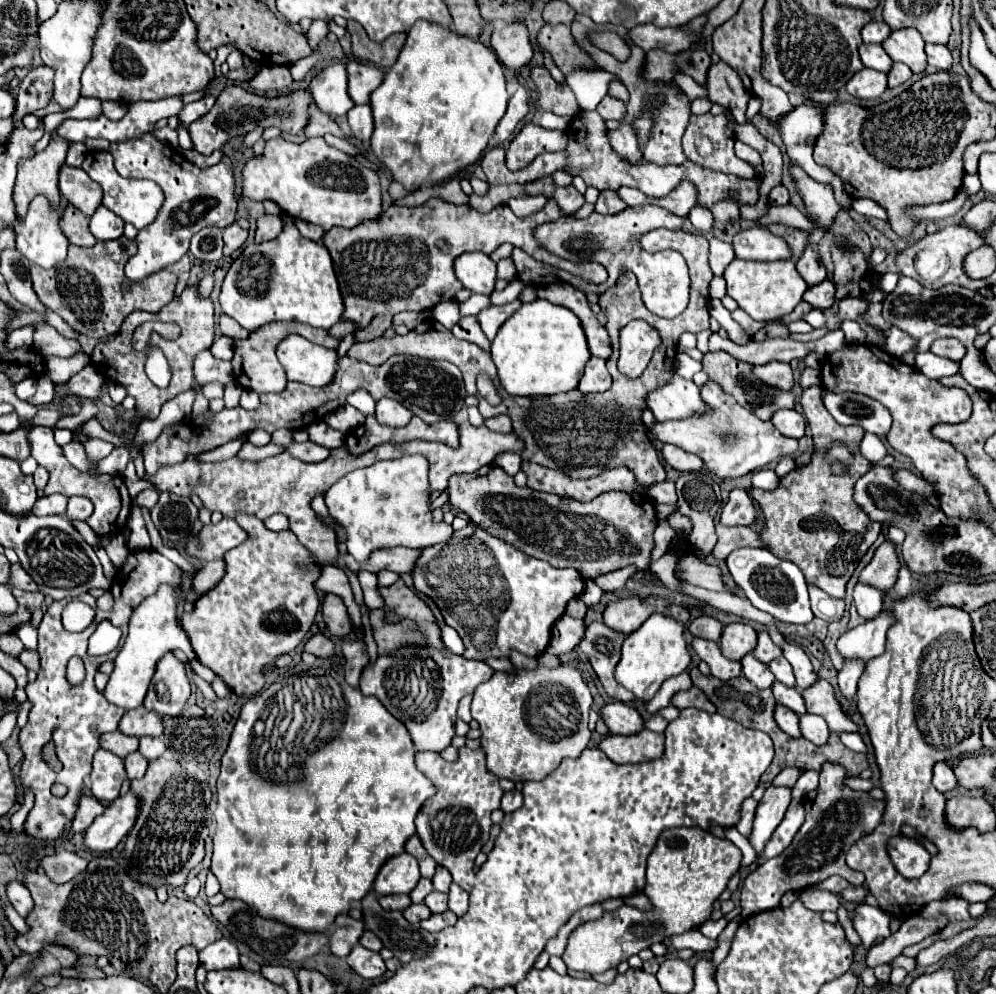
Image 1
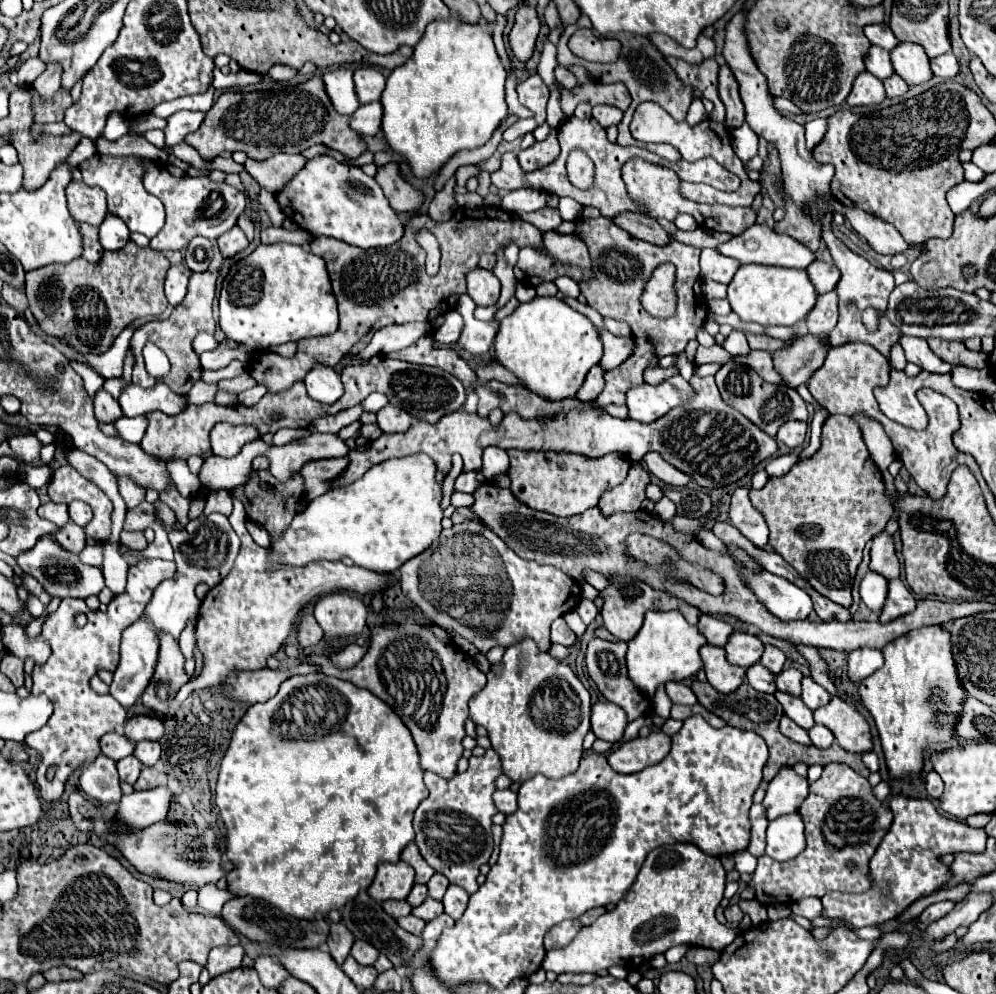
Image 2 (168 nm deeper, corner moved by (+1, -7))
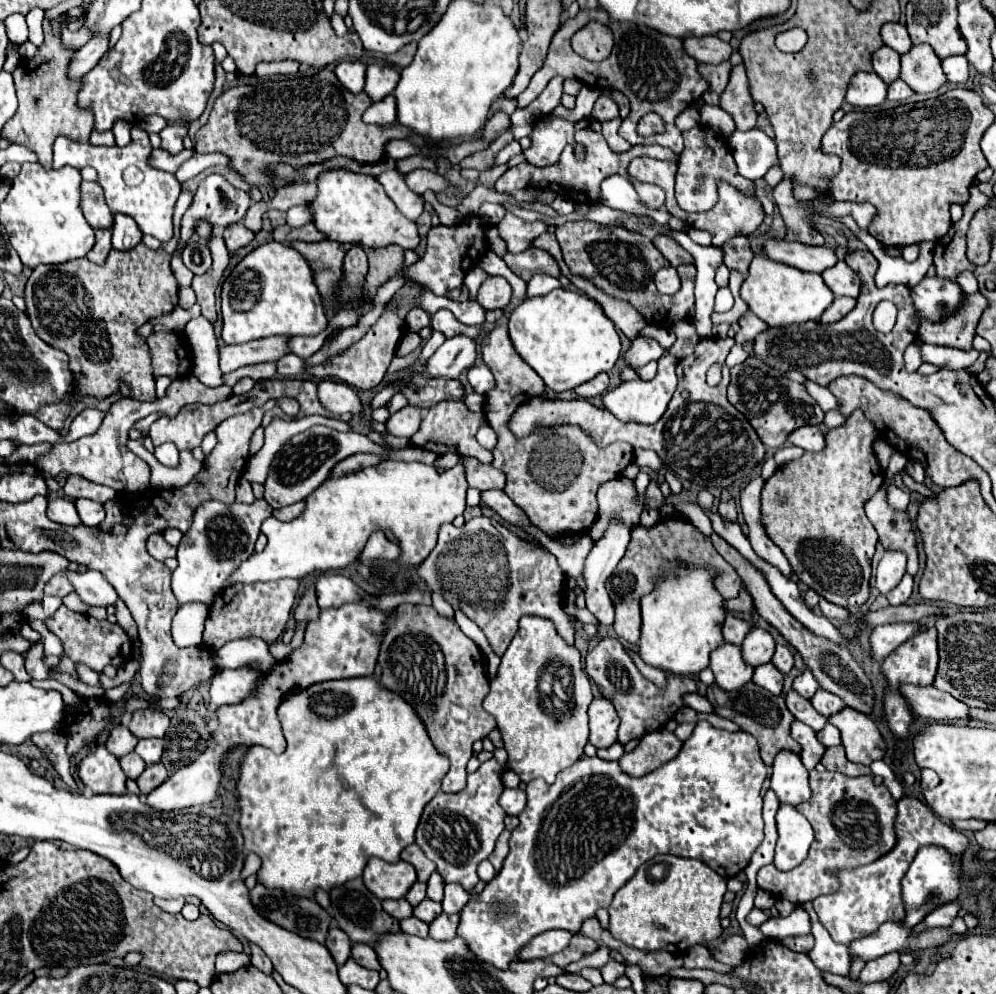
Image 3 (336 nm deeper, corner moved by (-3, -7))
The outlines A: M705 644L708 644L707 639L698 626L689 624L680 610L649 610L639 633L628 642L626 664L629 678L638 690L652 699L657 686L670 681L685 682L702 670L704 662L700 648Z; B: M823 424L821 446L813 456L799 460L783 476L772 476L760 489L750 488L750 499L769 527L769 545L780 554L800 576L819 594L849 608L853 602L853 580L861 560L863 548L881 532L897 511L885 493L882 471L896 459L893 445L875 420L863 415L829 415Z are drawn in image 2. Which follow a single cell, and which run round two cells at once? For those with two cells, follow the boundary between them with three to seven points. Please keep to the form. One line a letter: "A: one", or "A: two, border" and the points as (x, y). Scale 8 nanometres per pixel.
A: one
B: two, border (851, 418), (858, 424), (861, 430), (868, 454), (882, 470)

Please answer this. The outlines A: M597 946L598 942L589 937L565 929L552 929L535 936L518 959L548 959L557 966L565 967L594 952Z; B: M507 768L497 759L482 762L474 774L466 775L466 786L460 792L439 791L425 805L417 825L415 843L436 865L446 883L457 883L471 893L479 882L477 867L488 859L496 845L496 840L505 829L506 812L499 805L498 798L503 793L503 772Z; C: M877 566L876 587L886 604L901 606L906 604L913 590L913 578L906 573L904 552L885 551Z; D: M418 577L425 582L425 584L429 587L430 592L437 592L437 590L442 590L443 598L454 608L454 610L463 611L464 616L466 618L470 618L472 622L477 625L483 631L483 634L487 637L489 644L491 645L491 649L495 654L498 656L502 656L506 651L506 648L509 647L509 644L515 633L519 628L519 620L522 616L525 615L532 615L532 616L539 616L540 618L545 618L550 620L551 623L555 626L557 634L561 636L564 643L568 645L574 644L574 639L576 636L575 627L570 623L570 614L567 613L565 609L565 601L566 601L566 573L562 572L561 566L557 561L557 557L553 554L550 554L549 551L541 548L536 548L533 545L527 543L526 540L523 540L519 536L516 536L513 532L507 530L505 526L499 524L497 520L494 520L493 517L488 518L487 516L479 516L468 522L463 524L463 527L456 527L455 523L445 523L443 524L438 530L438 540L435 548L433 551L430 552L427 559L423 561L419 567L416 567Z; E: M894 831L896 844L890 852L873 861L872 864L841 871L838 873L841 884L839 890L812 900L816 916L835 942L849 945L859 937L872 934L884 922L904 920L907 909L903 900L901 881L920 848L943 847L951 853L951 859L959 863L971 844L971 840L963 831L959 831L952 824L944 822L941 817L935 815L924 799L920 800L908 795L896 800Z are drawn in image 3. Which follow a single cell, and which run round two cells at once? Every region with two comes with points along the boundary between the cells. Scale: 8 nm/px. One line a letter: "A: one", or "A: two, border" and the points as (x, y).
A: two, border (574, 933), (565, 947), (547, 958)
B: one
C: two, border (905, 572), (898, 583), (884, 597)
D: one
E: one

